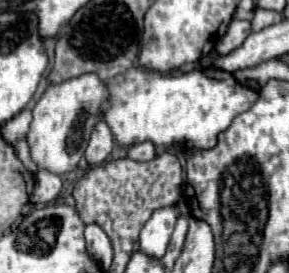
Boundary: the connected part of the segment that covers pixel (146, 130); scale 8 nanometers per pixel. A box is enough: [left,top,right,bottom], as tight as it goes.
[103,68,257,148]

